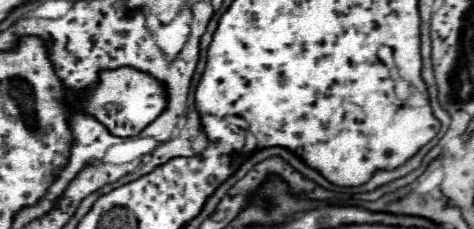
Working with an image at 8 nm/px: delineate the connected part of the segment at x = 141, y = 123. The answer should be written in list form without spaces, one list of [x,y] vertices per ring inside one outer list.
[[[117,67],[99,71],[99,81],[81,95],[81,113],[95,117],[111,135],[137,137],[167,107],[167,87],[145,71],[133,67]]]

